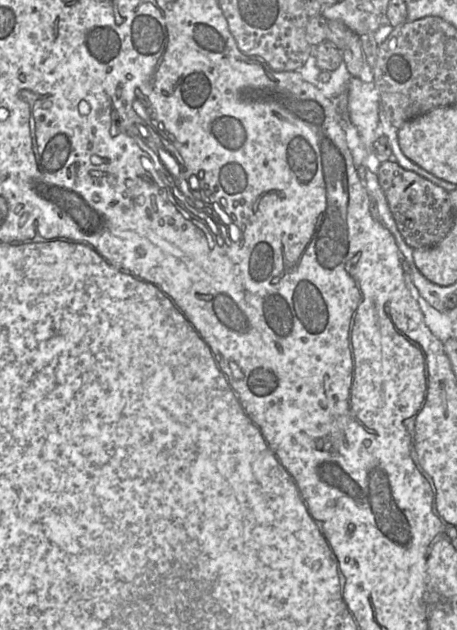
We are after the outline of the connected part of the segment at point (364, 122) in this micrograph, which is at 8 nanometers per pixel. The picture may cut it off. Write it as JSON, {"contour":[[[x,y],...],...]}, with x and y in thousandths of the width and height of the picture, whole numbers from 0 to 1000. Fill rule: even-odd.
{"contour":[[[768,122],[759,140],[764,192],[783,208],[799,237],[814,241],[814,230],[827,219],[832,151],[818,130],[796,130]]]}

